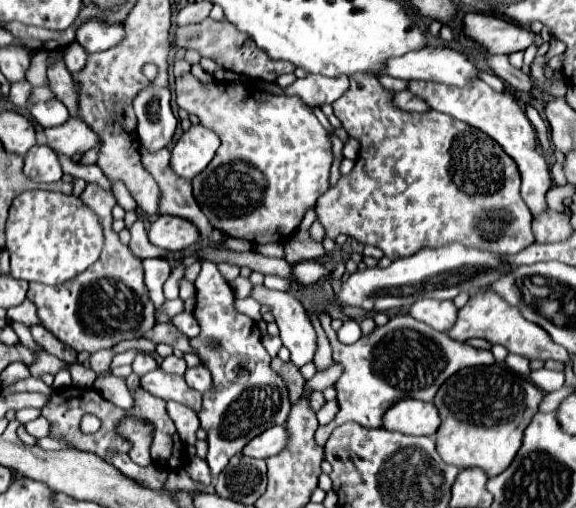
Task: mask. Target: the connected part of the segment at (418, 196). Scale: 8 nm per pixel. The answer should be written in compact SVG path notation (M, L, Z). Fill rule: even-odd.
M351 75L351 87L347 89L347 95L339 97L335 103L333 103L333 109L335 109L335 117L341 121L343 129L349 133L349 137L357 139L359 141L359 155L355 159L355 167L349 175L343 175L335 187L331 187L327 193L323 193L323 197L317 201L315 205L315 213L317 213L317 219L321 221L321 225L325 227L327 231L327 237L335 239L339 233L345 233L347 237L353 237L357 239L359 243L363 245L375 245L379 247L381 251L385 251L385 255L395 261L399 257L407 257L407 255L413 255L415 251L423 249L423 247L441 247L443 243L455 243L455 241L461 241L461 243L467 243L467 247L483 247L487 251L495 251L499 255L515 255L517 251L529 247L535 239L533 239L533 233L531 233L531 211L529 207L523 203L521 195L519 195L519 187L521 187L521 177L519 177L519 171L517 171L517 165L515 161L483 131L475 129L475 127L469 127L467 123L461 123L457 119L451 119L449 115L445 113L439 113L439 111L427 111L427 113L409 113L409 111L399 111L399 107L395 107L395 103L391 103L391 95L395 95L393 91L385 89L379 79L375 75ZM493 211L493 227L479 227L479 219L483 213L489 213Z

